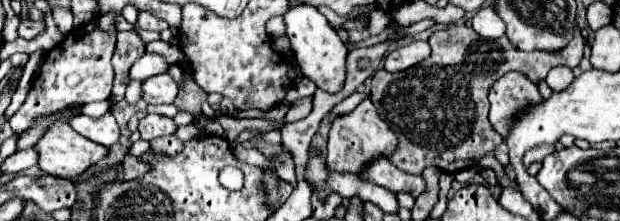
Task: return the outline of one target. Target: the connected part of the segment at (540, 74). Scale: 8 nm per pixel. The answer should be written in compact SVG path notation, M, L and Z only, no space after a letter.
M454 24L446 30L434 32L428 42L432 54L420 64L402 72L380 68L372 78L370 94L380 118L398 136L398 148L388 160L402 172L416 176L428 166L456 174L480 162L488 152L494 152L494 148L502 144L502 136L488 122L490 84L510 70L526 72L526 76L538 84L556 64L576 68L582 60L588 38L584 38L580 28L574 26L574 36L562 50L522 52L504 36L482 38L466 24Z

